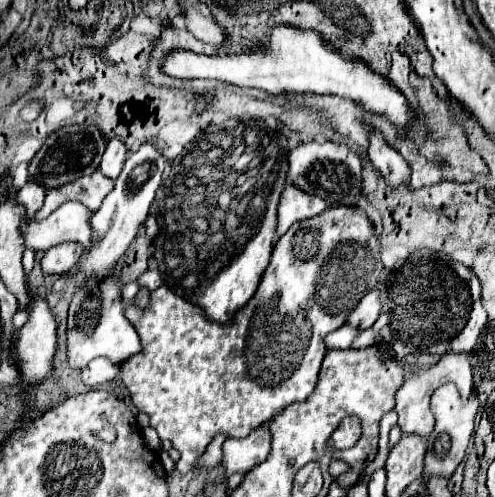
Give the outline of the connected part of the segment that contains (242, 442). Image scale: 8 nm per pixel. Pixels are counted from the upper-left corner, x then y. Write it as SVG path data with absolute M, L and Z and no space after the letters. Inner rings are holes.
M263 424L255 428L245 438L229 438L223 444L223 468L225 478L229 478L235 472L249 472L253 466L257 466L261 460L267 458L271 450L271 432L269 426Z

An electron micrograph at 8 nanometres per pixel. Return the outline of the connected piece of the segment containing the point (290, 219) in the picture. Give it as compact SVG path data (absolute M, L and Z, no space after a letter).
M287 184L283 188L281 200L279 200L277 238L281 238L291 228L291 224L313 218L313 216L321 214L325 208L327 208L327 204L319 196L309 196L305 192L301 192L299 188L295 188L293 184Z

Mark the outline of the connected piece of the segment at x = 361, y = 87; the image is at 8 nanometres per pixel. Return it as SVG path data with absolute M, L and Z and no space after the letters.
M293 26L273 28L267 44L253 52L245 54L219 54L219 56L201 56L187 50L175 50L165 56L163 70L169 76L177 78L207 78L207 80L223 80L245 88L261 88L271 94L337 94L345 98L359 100L367 110L387 116L399 130L399 134L407 134L411 110L407 106L405 96L383 76L369 72L369 68L359 60L345 60L341 54L333 52L333 48L325 46L321 36L313 30L299 30Z

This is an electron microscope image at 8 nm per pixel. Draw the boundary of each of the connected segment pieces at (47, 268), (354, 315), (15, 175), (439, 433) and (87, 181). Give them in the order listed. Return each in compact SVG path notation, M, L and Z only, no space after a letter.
M61 242L49 250L45 250L41 258L41 268L45 274L67 274L77 260L81 258L81 244L77 242Z
M371 290L365 298L361 298L361 302L357 304L357 308L349 314L347 324L357 328L357 330L367 330L375 324L377 316L381 312L381 302L379 302L379 292Z
M21 163L10 171L12 184L16 190L21 189L29 181L28 165L29 163Z
M443 384L431 396L431 412L435 414L435 430L427 440L427 456L425 456L425 476L443 476L451 478L461 460L465 458L471 434L473 434L473 420L477 414L477 394L473 392L467 402L461 400L457 388L453 384Z
M97 170L97 172L89 174L89 176L77 178L75 182L69 182L69 184L61 186L61 188L47 190L45 204L43 204L43 208L35 214L35 220L43 220L43 218L49 216L53 210L57 210L63 202L69 202L69 200L81 202L89 212L95 212L95 210L101 206L103 196L113 190L113 184L115 184L115 180L109 180L107 176L103 176L103 174Z

